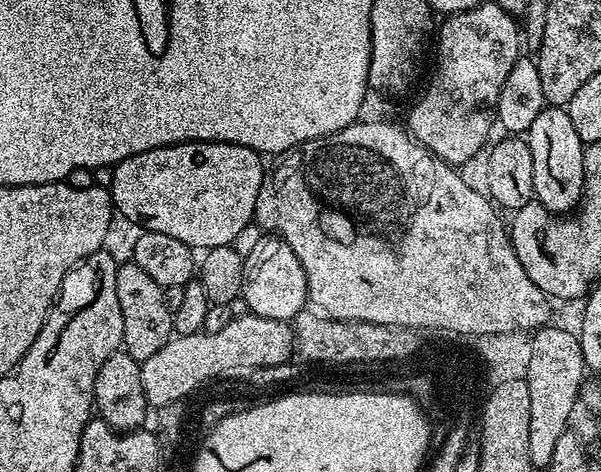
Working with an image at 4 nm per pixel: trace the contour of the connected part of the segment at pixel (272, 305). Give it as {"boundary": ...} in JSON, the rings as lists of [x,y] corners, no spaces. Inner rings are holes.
{"boundary":[[[260,236],[252,246],[252,251],[247,251],[244,260],[244,283],[242,284],[242,302],[245,302],[247,313],[266,316],[270,320],[288,322],[292,320],[300,310],[305,309],[308,302],[308,285],[306,284],[306,272],[294,256],[294,248],[286,244],[281,238],[275,236]]]}

